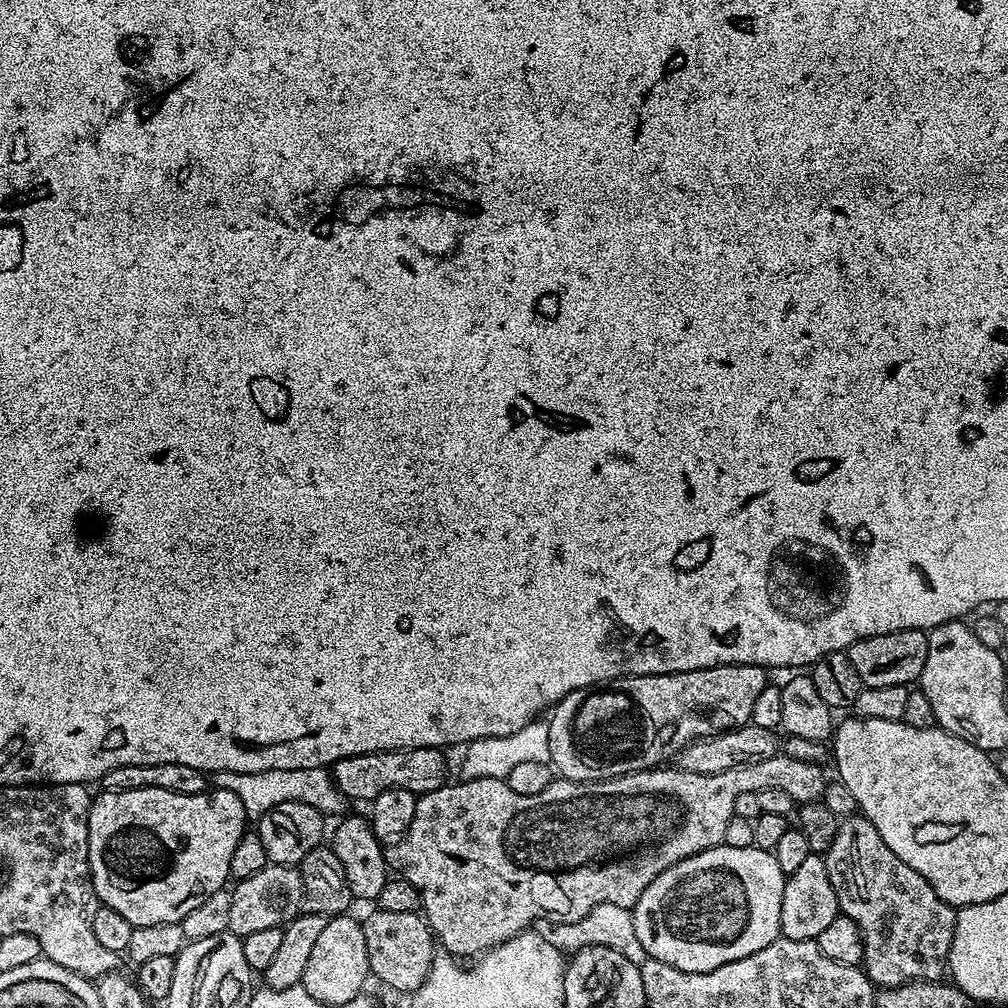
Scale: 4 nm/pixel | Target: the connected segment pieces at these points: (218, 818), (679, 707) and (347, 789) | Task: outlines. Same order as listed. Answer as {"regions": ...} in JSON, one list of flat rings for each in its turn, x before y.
{"regions":[[[139,788,125,792,101,791,88,815,88,861,96,898,105,908,118,910,133,928,178,924,210,894,230,880,230,857,246,831,246,817,238,794,217,788,202,794,174,794,170,790]],[[723,664,713,668,702,670,690,670,689,672,671,672,670,674,658,674,657,676,620,676,616,680,610,680,594,688,579,688,566,698,562,698,551,709,546,723,550,730,550,763,557,773,565,780,609,780,625,776,631,772,645,772,647,768,659,768,667,765,671,758,679,757,680,752,687,744,693,744,695,740,701,740,707,736,717,736,719,732,729,732,731,728,743,728,749,723,754,710,754,698,762,694,762,690,769,684,770,676,767,671,753,664]],[[399,748,393,752,371,752,370,754,358,754,350,758,342,758,337,764,331,765,330,771,332,781,335,782,337,790,349,801,364,800,370,802,382,790,401,788,415,792,417,797,430,794,430,790,438,790,444,784,449,783,448,760,445,753,439,748]]]}

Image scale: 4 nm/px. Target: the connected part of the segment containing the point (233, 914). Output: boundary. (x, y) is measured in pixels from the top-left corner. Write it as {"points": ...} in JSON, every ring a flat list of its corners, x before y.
{"points":[[268,863,258,874,239,881,231,889,230,922,228,931,241,938,258,930,281,927,285,922,301,915,304,907,304,887,299,867,290,864]]}

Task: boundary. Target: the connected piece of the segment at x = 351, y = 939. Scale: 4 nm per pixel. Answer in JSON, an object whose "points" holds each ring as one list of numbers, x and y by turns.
{"points":[[352,914,329,918,321,936,314,941,310,958,306,961,306,970,300,979,306,994,318,998,318,1002,339,1006,342,1002,350,1002,350,998,361,995,365,991,364,983,367,980,370,980,370,973,363,923,359,919,355,920]]}

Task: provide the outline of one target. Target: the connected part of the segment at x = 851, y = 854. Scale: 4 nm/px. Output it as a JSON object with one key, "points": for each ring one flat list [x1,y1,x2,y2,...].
{"points":[[863,814,840,820,834,842,823,857,841,913,849,916,862,934,862,967,873,985,893,988,912,980,939,981,948,967,957,909,938,898,934,886,882,842,882,834]]}

